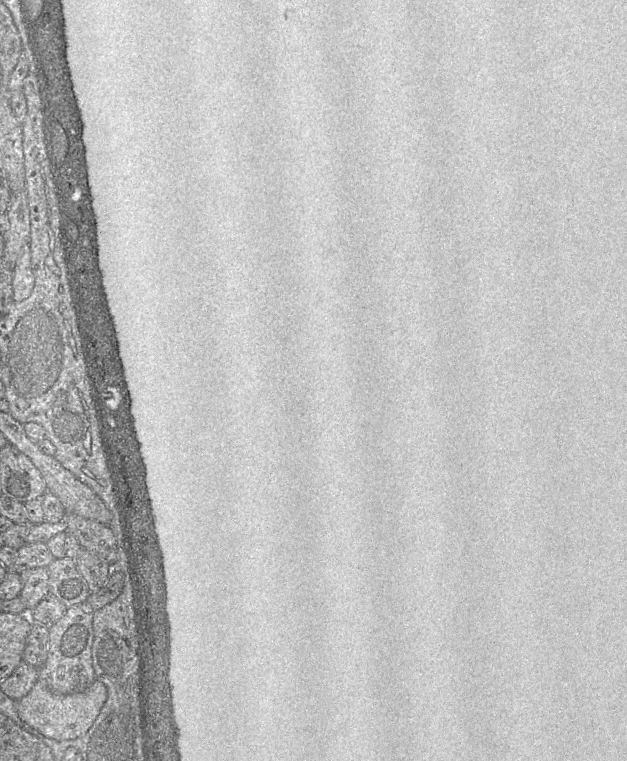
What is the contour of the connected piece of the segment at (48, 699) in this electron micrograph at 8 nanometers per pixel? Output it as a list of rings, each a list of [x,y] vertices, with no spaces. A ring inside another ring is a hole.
[[[39,680],[30,692],[17,701],[19,717],[42,735],[57,741],[83,736],[93,725],[107,697],[105,685],[95,680],[87,689],[68,695],[52,692]]]

